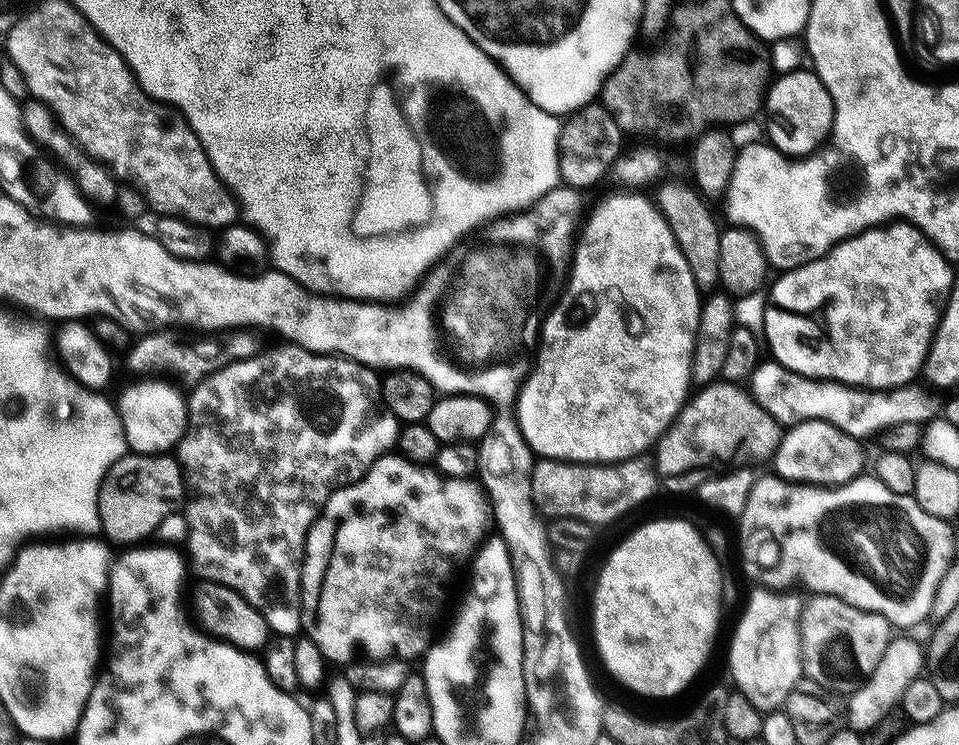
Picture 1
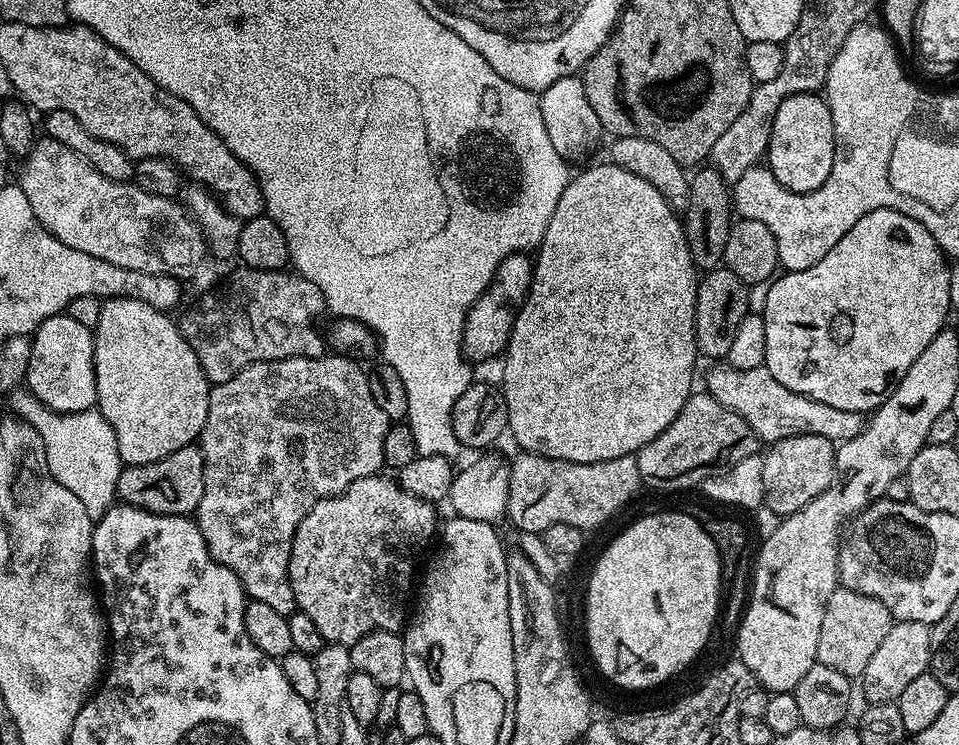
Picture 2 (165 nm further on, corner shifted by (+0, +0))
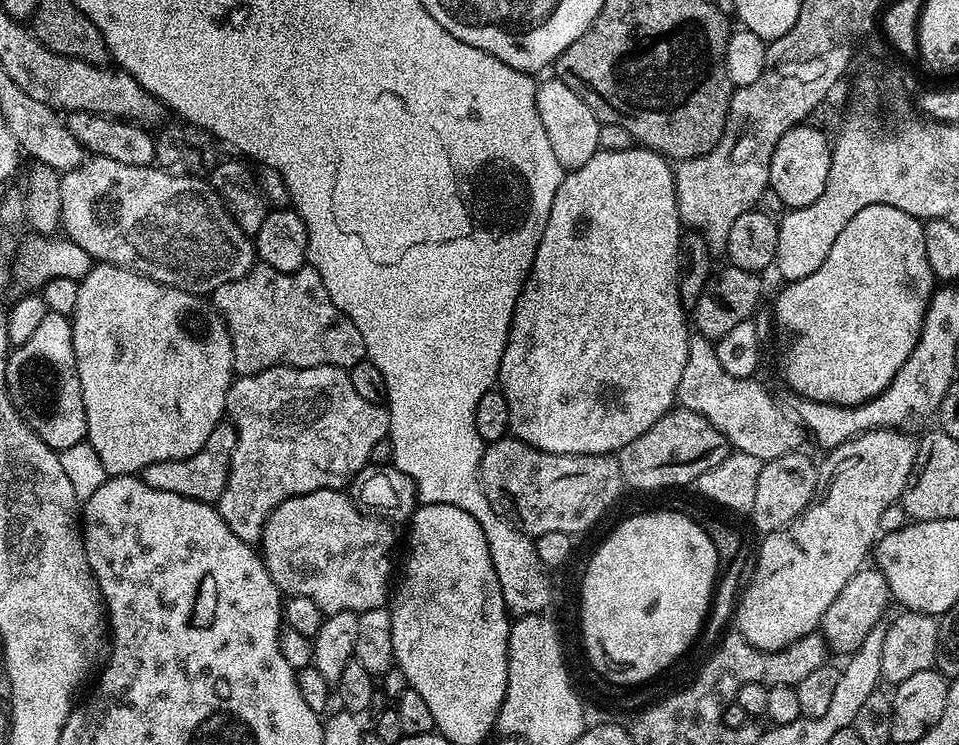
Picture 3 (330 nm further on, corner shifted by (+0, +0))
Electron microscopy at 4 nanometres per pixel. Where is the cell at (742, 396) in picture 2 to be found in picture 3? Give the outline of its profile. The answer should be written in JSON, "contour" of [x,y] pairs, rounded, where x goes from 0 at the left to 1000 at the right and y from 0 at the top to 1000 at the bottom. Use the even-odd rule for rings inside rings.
{"contour":[[[726,448],[717,458],[715,493],[711,495],[711,513],[707,513],[705,534],[708,546],[732,556],[745,577],[758,588],[766,605],[786,609],[786,615],[794,620],[837,603],[840,580],[833,562],[826,556],[821,558],[816,545],[790,511],[782,505],[765,507],[765,502],[757,502],[749,486],[746,460]]]}

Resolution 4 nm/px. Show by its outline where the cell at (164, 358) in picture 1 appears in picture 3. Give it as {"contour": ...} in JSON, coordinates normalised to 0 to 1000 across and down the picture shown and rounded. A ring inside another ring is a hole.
{"contour":[[[268,353],[252,373],[231,379],[231,384],[219,393],[219,408],[238,439],[242,455],[242,497],[246,505],[269,502],[291,489],[299,494],[326,494],[339,489],[362,497],[384,477],[377,448],[373,448],[373,438],[369,438],[369,432],[365,432],[365,427],[348,411],[344,395],[340,395],[340,384],[336,384],[336,373],[324,357],[309,365],[295,365]]]}

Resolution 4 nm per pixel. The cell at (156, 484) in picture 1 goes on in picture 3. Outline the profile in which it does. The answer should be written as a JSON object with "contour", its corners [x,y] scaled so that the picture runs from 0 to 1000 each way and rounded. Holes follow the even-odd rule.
{"contour":[[[230,566],[215,588],[215,599],[206,604],[206,609],[198,609],[198,615],[174,617],[173,620],[156,620],[144,638],[152,647],[152,652],[161,652],[161,658],[173,658],[173,663],[190,663],[190,668],[205,671],[212,677],[224,678],[229,670],[231,658],[236,658],[236,642],[240,636],[240,615],[244,609],[246,579],[240,566]]]}

